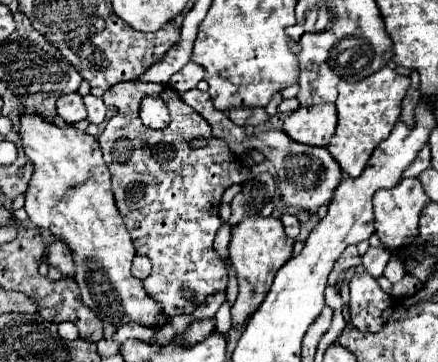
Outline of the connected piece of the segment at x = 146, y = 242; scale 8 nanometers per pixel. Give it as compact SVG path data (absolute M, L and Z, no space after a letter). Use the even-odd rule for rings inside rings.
M118 83L112 89L108 89L102 95L104 103L112 103L118 107L116 115L106 123L106 129L100 133L98 141L104 153L104 161L112 173L112 191L118 205L118 211L130 231L134 249L138 255L146 255L152 261L152 273L144 279L144 289L162 303L162 309L168 317L192 313L198 305L206 301L206 297L226 291L228 273L218 259L218 255L212 249L214 235L220 227L220 199L222 193L234 185L244 183L250 175L250 169L228 149L226 141L220 141L212 137L210 125L206 119L202 119L194 109L190 109L174 89L168 85L154 85L154 83ZM144 97L160 97L168 111L170 111L170 123L164 129L150 129L140 121L140 103ZM196 135L204 135L206 145L194 147ZM186 291L194 293L194 299L188 301L184 297Z

